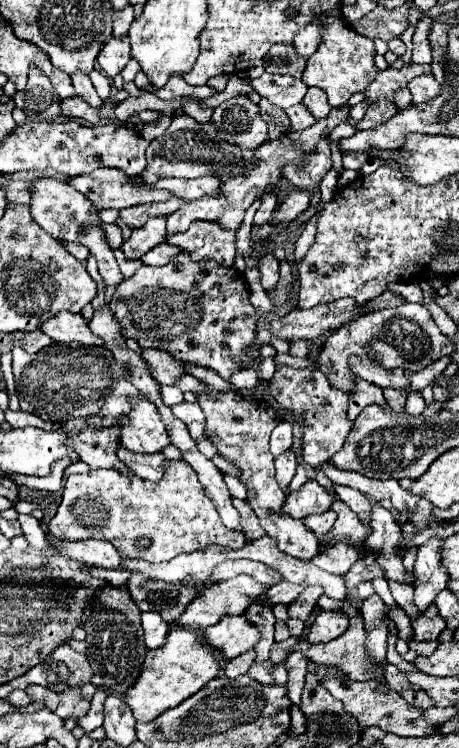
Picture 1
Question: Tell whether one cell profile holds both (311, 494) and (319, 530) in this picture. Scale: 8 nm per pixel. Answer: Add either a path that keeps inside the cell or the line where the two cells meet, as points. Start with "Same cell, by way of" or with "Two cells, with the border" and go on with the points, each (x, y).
Two cells, with the border (302, 520), (311, 515), (323, 514), (324, 512), (328, 512), (328, 510), (331, 509)

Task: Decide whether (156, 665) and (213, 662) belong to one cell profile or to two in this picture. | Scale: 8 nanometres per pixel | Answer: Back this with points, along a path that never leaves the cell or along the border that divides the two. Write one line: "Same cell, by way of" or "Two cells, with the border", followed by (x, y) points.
Same cell, by way of (160, 661)

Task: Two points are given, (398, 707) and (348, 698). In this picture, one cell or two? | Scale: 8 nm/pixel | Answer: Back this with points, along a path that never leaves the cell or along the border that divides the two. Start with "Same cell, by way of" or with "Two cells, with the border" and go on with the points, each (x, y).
Same cell, by way of (371, 709)

